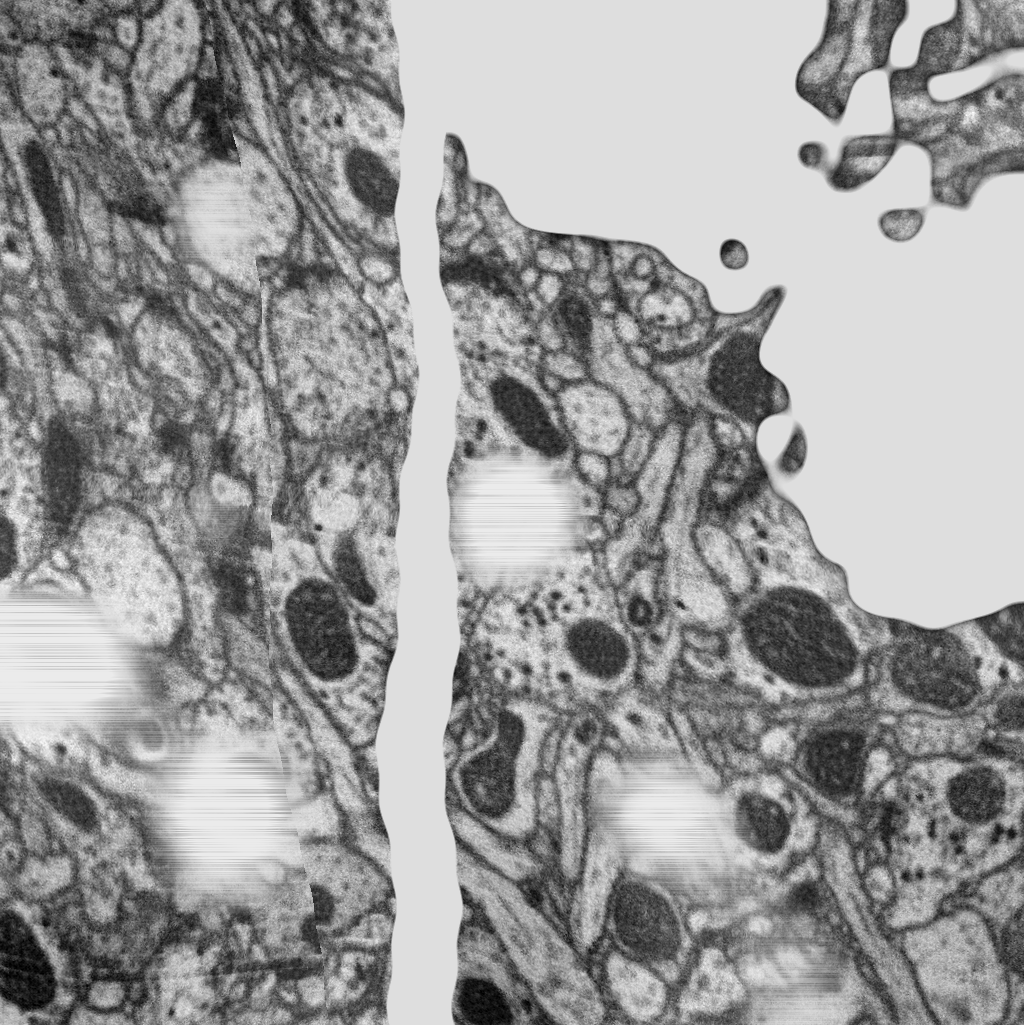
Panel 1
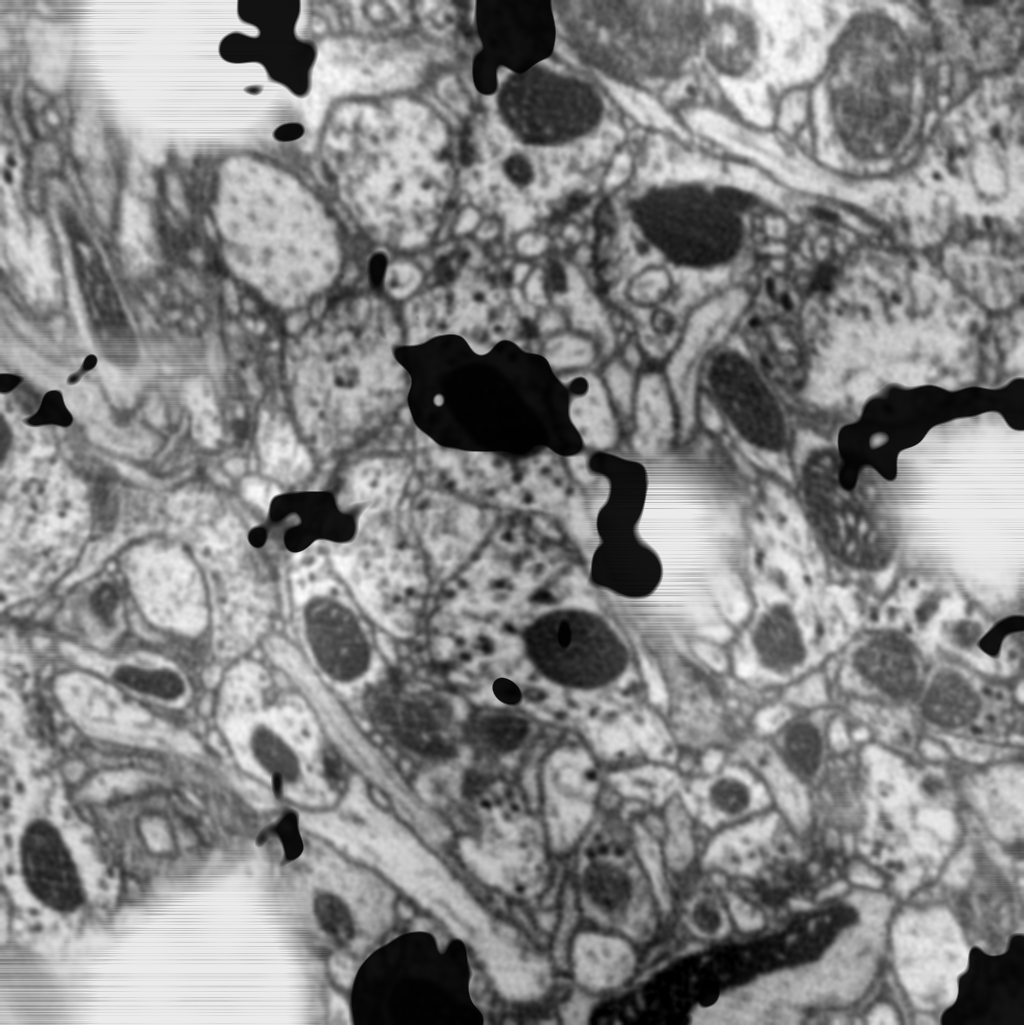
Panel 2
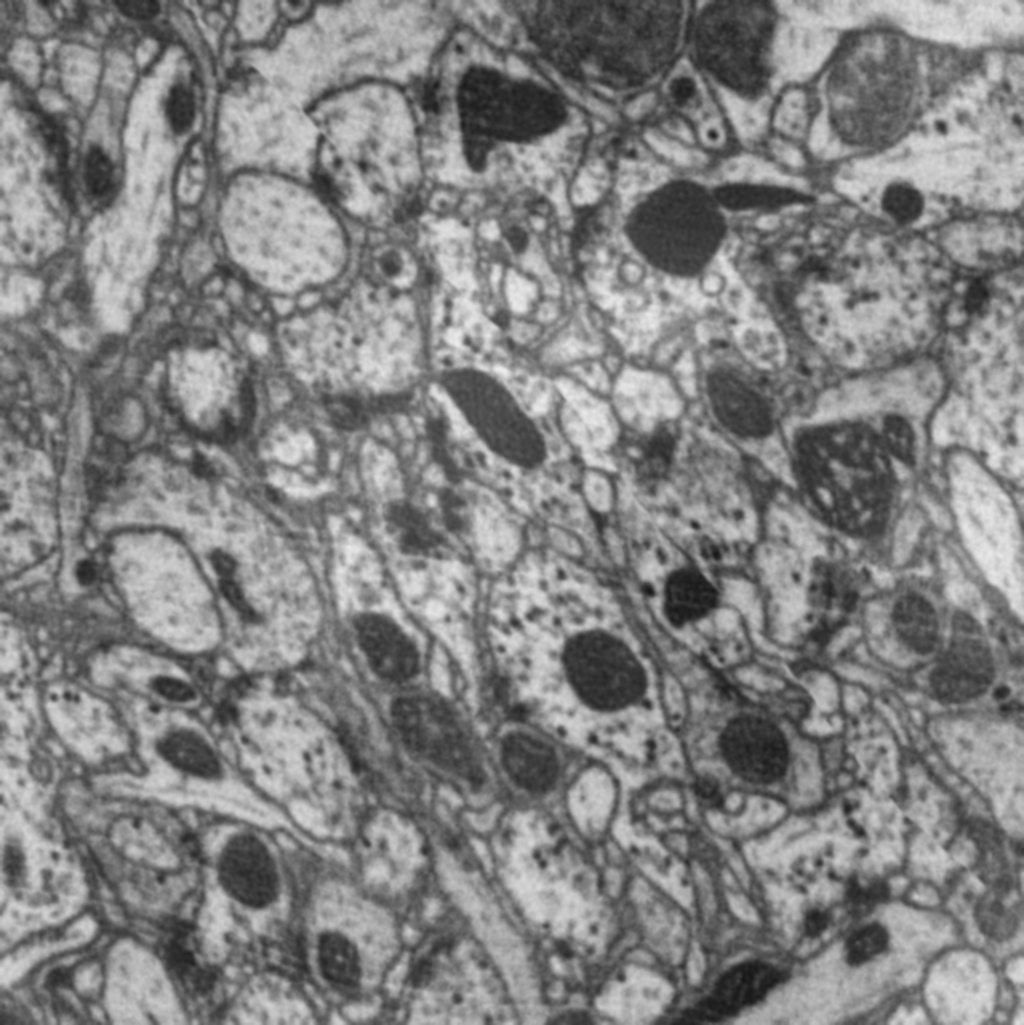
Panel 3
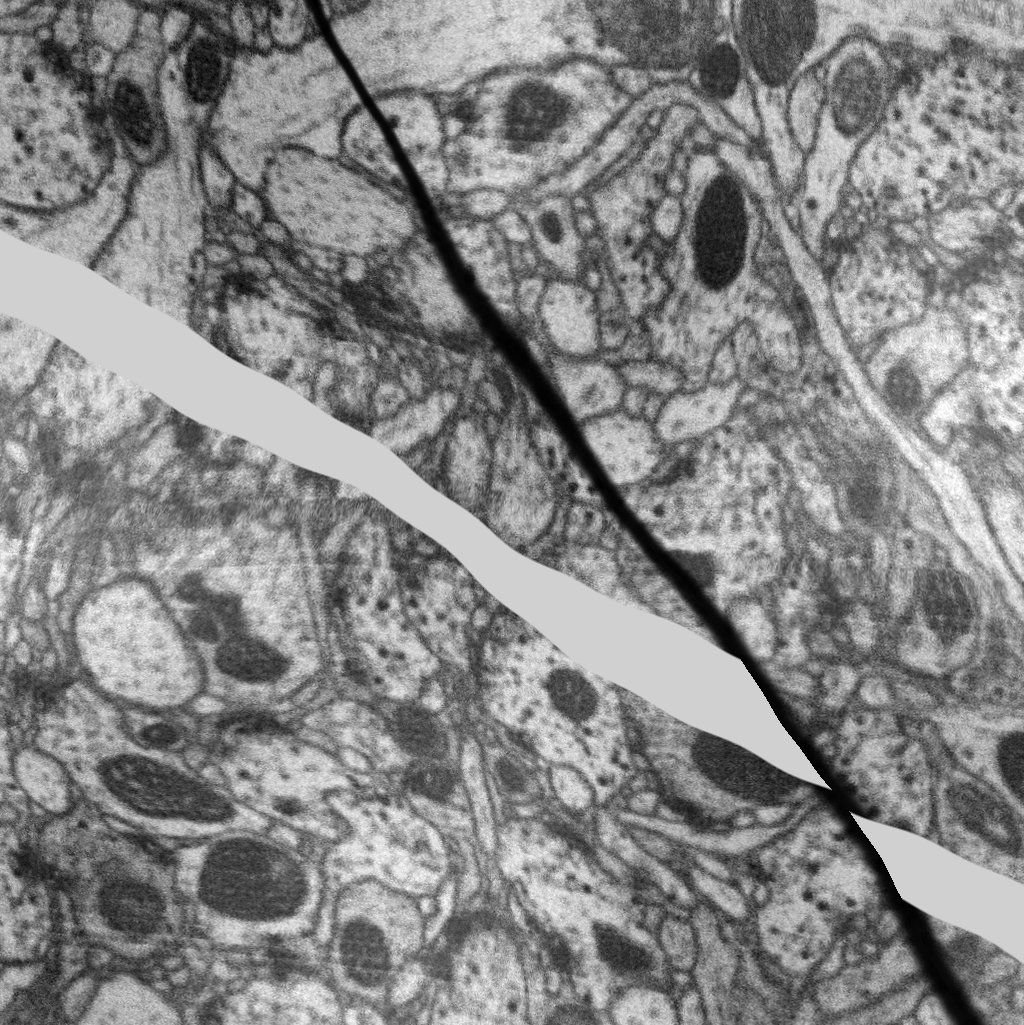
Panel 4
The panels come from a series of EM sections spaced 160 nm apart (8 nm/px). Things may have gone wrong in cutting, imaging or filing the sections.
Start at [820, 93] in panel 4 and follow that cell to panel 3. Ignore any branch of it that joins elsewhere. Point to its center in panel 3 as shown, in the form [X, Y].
[790, 117]

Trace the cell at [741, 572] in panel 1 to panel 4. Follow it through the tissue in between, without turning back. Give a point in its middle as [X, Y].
[753, 630]

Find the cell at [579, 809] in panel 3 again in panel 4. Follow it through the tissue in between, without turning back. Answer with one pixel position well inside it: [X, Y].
[572, 791]

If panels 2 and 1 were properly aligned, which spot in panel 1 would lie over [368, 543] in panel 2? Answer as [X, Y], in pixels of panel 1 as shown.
[365, 536]

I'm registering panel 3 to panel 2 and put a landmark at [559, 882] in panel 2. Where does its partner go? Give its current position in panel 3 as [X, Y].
[583, 910]

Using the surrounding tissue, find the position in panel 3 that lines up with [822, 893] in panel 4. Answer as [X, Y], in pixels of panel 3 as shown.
[804, 889]

